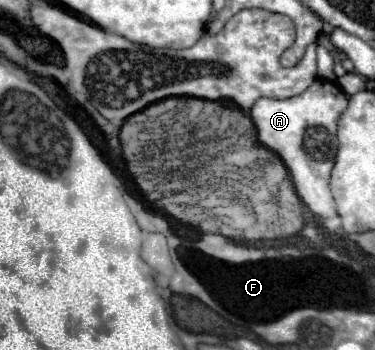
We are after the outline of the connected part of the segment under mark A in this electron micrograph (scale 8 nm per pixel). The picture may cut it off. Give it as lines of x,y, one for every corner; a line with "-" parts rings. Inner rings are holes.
314,81
302,95
290,99
258,99
250,111
252,121
258,129
258,139
272,151
280,155
284,165
292,175
294,189
298,197
308,205
308,209
318,217
334,217
334,197
330,191
330,171
334,167
334,157
338,151
336,125
338,117
346,109
348,97
332,81

